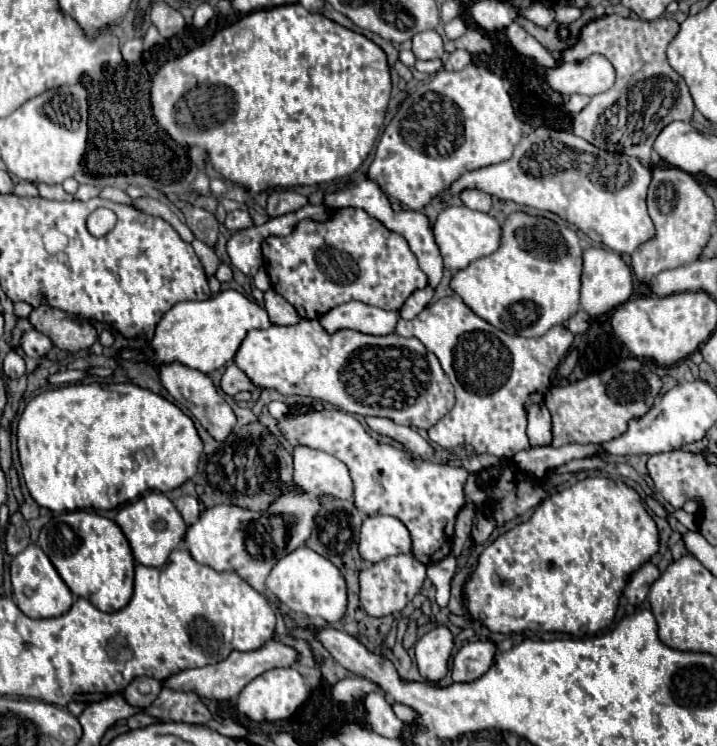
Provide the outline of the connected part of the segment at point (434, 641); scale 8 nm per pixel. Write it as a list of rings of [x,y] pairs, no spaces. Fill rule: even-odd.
[[[437,627],[425,633],[415,645],[421,677],[429,683],[439,683],[447,675],[451,651],[453,651],[453,635],[447,627]]]

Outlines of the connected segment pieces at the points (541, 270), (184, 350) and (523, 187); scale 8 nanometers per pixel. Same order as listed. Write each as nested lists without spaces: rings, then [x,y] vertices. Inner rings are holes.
[[[511,213],[501,223],[501,247],[469,263],[465,269],[457,271],[451,279],[451,289],[463,299],[463,303],[481,319],[493,327],[521,337],[539,337],[547,333],[553,325],[565,323],[579,309],[579,289],[581,289],[581,245],[577,233],[549,225],[549,221],[537,221],[527,213]],[[543,225],[545,229],[557,229],[563,239],[565,253],[535,253],[525,249],[525,241],[517,235],[521,227]]]
[[[225,289],[207,301],[177,303],[161,317],[155,335],[149,341],[149,353],[141,355],[139,351],[123,351],[121,357],[131,361],[151,359],[155,367],[159,367],[161,363],[181,361],[191,369],[211,373],[233,361],[241,341],[251,329],[269,329],[269,327],[271,321],[263,307],[259,307],[255,301],[247,299],[235,289]]]
[[[539,127],[519,141],[509,161],[465,173],[451,185],[449,193],[443,193],[443,199],[459,195],[463,189],[479,189],[505,201],[509,199],[519,205],[557,213],[615,253],[633,253],[655,235],[645,205],[649,183],[651,169],[641,165],[635,157],[597,149],[583,137],[567,131]],[[555,167],[563,169],[557,171]]]

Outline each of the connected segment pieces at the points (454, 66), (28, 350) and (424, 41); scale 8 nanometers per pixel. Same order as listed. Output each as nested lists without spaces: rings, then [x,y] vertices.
[[[457,49],[457,51],[453,51],[451,55],[449,55],[449,59],[445,61],[445,69],[447,71],[461,71],[463,67],[467,67],[471,63],[471,55],[469,55],[469,51],[465,51],[465,49]]]
[[[35,329],[25,331],[21,337],[21,347],[29,357],[45,357],[51,351],[51,339]]]
[[[425,31],[417,33],[413,37],[413,53],[417,59],[437,59],[443,57],[443,41],[437,31]]]

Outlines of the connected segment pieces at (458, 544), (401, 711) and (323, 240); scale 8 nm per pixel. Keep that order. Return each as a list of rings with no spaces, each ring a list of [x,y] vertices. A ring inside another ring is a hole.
[[[472,503],[463,507],[458,514],[451,545],[451,555],[455,558],[461,555],[464,545],[470,536],[475,514]]]
[[[393,703],[393,709],[395,709],[395,715],[403,721],[403,723],[407,723],[407,725],[411,725],[419,715],[417,715],[417,711],[413,711],[409,705],[401,705],[401,703]]]
[[[357,207],[335,209],[327,221],[305,219],[287,237],[267,237],[263,241],[263,263],[273,289],[281,293],[281,297],[289,301],[303,319],[319,319],[329,309],[347,301],[361,301],[373,307],[395,311],[401,309],[413,291],[427,285],[427,275],[419,269],[417,257],[409,249],[407,241],[399,233],[385,229],[381,221],[369,217]]]

